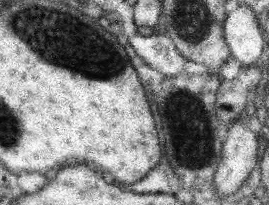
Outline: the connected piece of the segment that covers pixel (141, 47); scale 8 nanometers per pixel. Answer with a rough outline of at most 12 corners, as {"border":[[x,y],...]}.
{"border":[[165,33],[126,40],[149,69],[163,77],[185,73]]}

